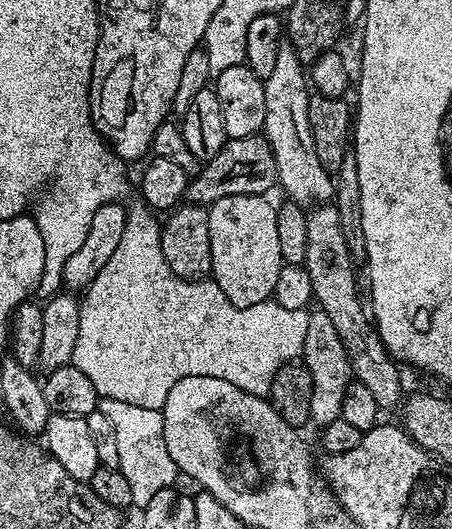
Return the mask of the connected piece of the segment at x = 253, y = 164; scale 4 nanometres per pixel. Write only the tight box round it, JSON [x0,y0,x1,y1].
[186,134,278,206]

